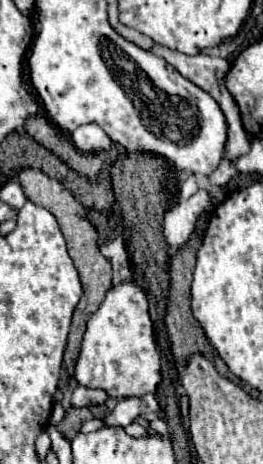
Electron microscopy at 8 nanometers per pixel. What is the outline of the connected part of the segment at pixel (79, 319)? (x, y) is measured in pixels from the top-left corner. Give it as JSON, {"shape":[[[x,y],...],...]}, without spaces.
{"shape":[[[22,170],[18,174],[18,182],[20,182],[20,186],[22,186],[22,190],[24,190],[24,194],[26,194],[26,198],[30,202],[50,210],[56,216],[58,226],[60,226],[60,230],[62,230],[62,234],[66,238],[68,254],[70,254],[70,258],[72,258],[72,262],[74,262],[74,266],[76,266],[76,270],[80,274],[80,282],[82,282],[82,288],[84,288],[82,300],[74,310],[74,318],[72,318],[72,326],[70,326],[70,334],[68,334],[68,344],[66,344],[66,352],[64,352],[64,366],[66,366],[68,374],[72,376],[74,374],[74,364],[76,364],[78,354],[80,354],[80,344],[82,344],[82,336],[84,336],[84,330],[86,330],[86,322],[98,310],[98,306],[102,304],[106,292],[112,288],[110,286],[112,266],[98,252],[98,234],[96,234],[94,226],[84,218],[86,210],[74,200],[74,196],[58,180],[48,178],[40,170]]]}

